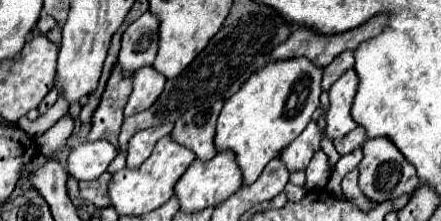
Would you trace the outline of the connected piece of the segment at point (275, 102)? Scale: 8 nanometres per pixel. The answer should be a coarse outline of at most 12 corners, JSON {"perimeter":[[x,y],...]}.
{"perimeter":[[322,67],[254,73],[222,107],[214,145],[252,185],[310,123]]}

